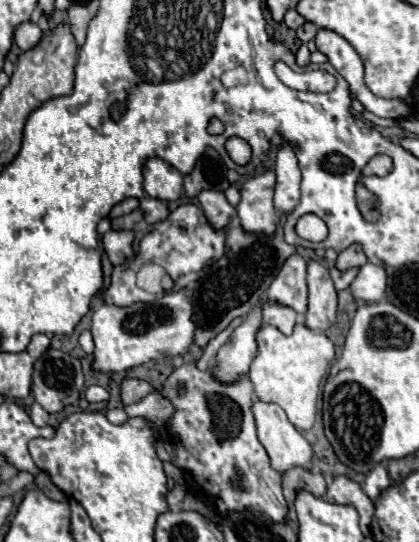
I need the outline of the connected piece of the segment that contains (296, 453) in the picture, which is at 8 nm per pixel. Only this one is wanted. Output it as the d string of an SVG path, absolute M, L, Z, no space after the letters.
M254 397L252 413L256 419L258 439L268 451L276 471L282 473L290 467L312 467L312 447L288 421L284 409L276 403L264 403Z

